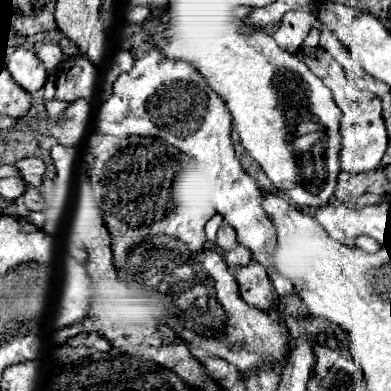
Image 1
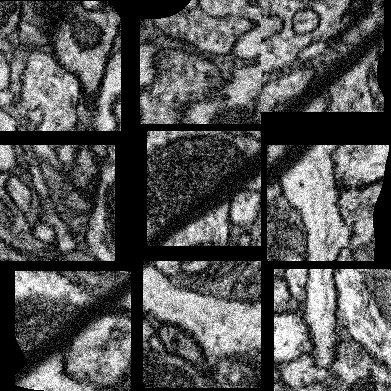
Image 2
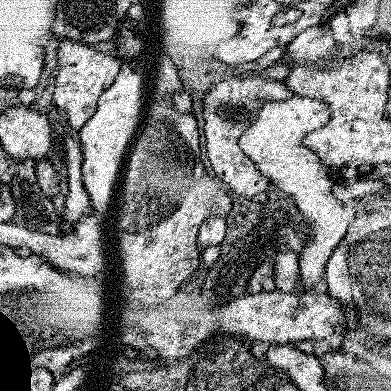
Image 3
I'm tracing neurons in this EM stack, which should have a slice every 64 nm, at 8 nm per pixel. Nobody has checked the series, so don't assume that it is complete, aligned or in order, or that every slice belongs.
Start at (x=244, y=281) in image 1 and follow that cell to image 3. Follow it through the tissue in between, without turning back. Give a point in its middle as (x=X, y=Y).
(x=262, y=281)

